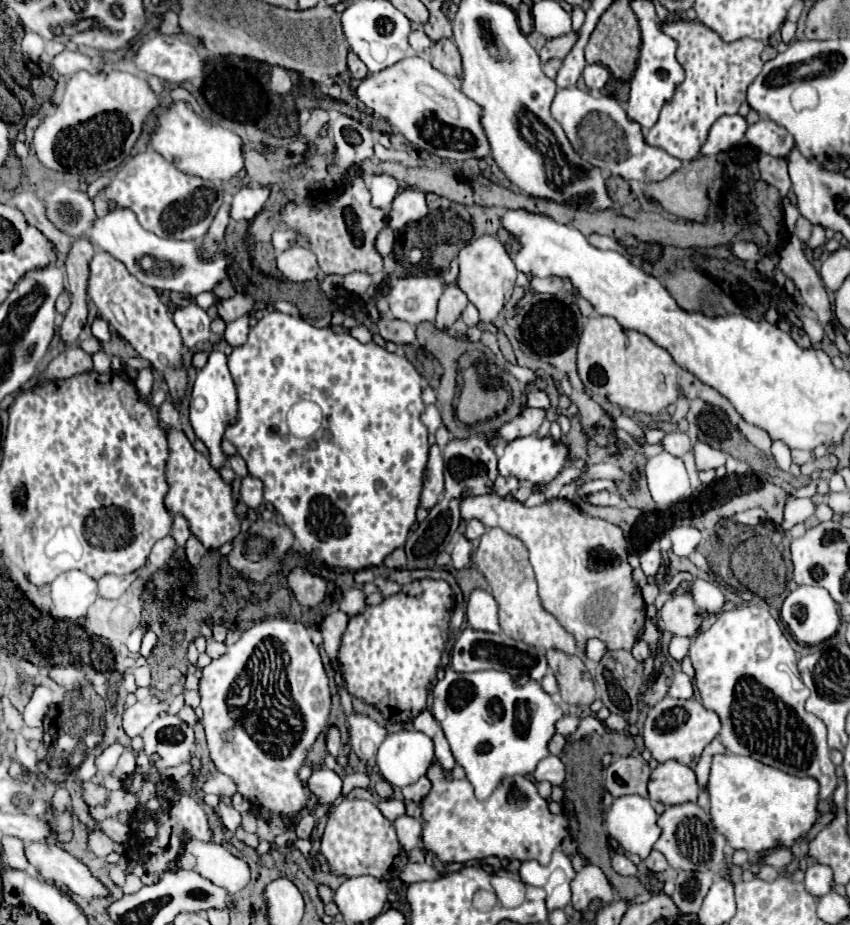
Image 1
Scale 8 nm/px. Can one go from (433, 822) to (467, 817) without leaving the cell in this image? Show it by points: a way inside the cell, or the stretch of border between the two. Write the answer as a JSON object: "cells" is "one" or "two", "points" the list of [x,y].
{"cells":"one","points":[[451,824]]}

